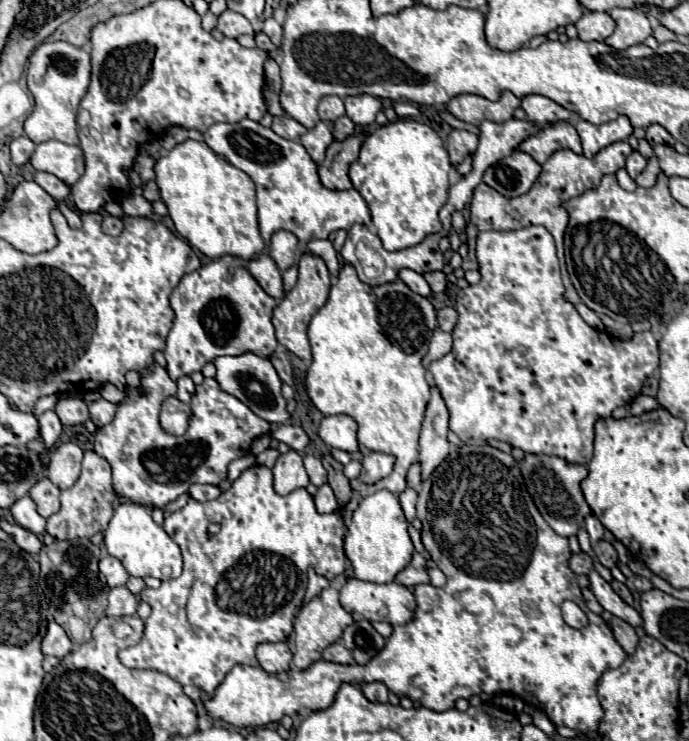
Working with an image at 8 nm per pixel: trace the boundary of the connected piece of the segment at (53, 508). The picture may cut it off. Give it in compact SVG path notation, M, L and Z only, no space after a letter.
M40 477L40 481L30 489L30 497L42 517L50 517L60 509L60 489L48 477Z

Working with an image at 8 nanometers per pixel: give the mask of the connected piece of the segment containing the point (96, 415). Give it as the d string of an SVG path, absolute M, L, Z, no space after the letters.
M101 398L89 405L90 418L98 428L102 427L114 419L116 409L115 404Z

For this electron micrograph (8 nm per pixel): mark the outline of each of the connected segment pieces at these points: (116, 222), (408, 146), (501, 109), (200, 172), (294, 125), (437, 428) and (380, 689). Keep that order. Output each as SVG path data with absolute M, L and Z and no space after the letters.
M104 215L104 221L102 221L102 231L108 233L108 235L120 235L122 233L122 219L118 217L112 217L112 215Z
M414 119L378 127L350 165L350 181L370 207L376 233L388 251L408 249L424 237L442 231L438 211L448 199L450 159L438 133Z
M504 91L498 101L488 101L480 95L456 95L444 105L456 119L470 123L470 125L480 125L482 121L494 121L502 123L512 119L514 111L520 107L520 99L514 93Z
M184 141L168 155L156 161L156 183L162 201L176 225L176 231L200 253L210 259L234 255L244 261L264 253L266 243L260 237L256 217L254 181L222 155L216 155L206 143Z
M284 115L284 117L274 117L272 121L272 127L270 127L274 133L278 133L280 137L284 139L300 139L304 133L306 133L306 127L300 125L296 119Z
M432 387L432 397L426 407L426 417L424 417L422 433L420 433L422 479L426 479L448 457L450 443L446 435L448 435L448 409L438 389Z
M378 681L366 683L366 685L362 687L362 693L364 693L364 697L366 697L368 701L372 701L372 703L386 703L386 701L388 701L388 689L386 689L384 683L378 683Z

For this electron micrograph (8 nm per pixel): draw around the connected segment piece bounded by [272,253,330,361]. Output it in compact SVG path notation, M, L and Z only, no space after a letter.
M304 253L298 261L298 283L296 283L296 287L290 293L286 293L286 297L274 309L272 325L274 325L274 331L276 331L278 343L284 345L290 353L294 353L296 357L300 357L304 361L312 361L306 327L308 327L312 315L326 303L328 291L330 291L330 275L328 275L328 269L326 269L324 261L316 255Z

